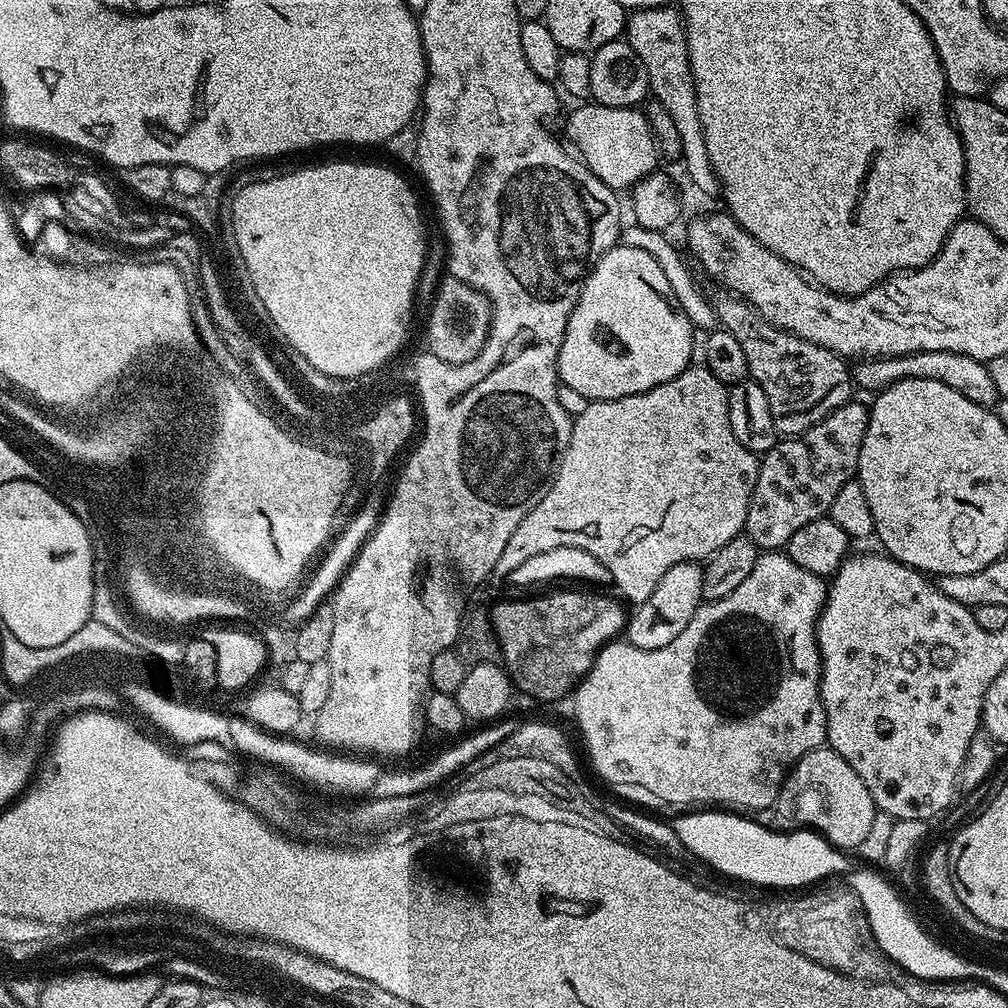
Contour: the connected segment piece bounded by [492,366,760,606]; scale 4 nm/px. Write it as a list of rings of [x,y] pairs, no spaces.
[[[689,366],[685,372],[678,374],[678,378],[670,382],[662,382],[662,386],[654,386],[642,394],[613,400],[593,400],[588,403],[582,414],[578,414],[573,419],[570,442],[549,483],[547,494],[542,498],[542,502],[538,502],[538,506],[534,506],[534,510],[530,510],[530,514],[526,514],[526,518],[522,518],[522,522],[518,522],[518,530],[510,534],[510,542],[506,542],[506,550],[502,550],[502,558],[498,558],[492,576],[508,578],[522,562],[529,561],[536,554],[556,550],[558,547],[576,547],[580,551],[592,554],[598,562],[602,562],[602,565],[610,570],[614,588],[621,592],[619,595],[629,605],[635,606],[646,602],[646,598],[654,594],[654,586],[662,582],[662,574],[666,574],[670,566],[678,566],[682,562],[707,561],[708,557],[722,550],[726,542],[730,542],[744,532],[746,510],[754,494],[754,482],[758,482],[759,469],[760,461],[757,453],[746,450],[746,446],[742,446],[742,442],[734,438],[734,430],[730,430],[728,388],[722,382],[718,382],[718,378],[714,378],[714,374],[710,374],[708,368]]]

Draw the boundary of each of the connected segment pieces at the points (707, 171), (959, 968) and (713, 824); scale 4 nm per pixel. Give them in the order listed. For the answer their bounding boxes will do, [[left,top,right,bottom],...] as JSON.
[[626,6,720,196],[845,870,988,982],[683,812,852,888]]

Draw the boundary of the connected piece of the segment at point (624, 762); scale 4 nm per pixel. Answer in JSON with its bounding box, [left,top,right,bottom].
[574,550,828,814]

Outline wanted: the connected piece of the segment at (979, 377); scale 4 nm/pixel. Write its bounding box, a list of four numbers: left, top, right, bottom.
[854,350,998,406]

